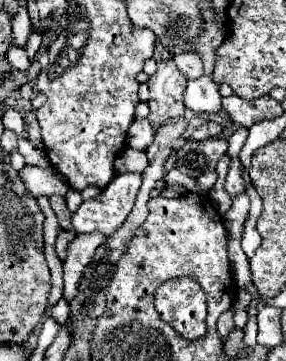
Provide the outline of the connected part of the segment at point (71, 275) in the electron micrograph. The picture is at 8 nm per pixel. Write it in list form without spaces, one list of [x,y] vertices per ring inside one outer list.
[[[86,233],[86,235],[76,235],[76,239],[68,247],[68,259],[64,261],[64,299],[70,303],[76,297],[78,283],[82,279],[82,273],[86,265],[94,259],[96,249],[106,241],[104,233]]]

